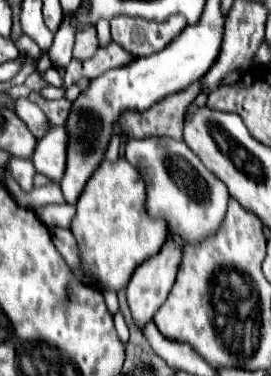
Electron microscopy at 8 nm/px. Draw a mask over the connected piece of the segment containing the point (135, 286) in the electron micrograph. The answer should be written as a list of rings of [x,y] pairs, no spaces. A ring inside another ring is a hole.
[[[174,235],[174,241],[166,241],[164,247],[160,249],[158,255],[150,257],[148,261],[144,261],[132,275],[128,287],[126,287],[126,297],[128,297],[128,307],[130,313],[134,317],[134,321],[138,323],[138,327],[142,329],[146,323],[154,321],[156,311],[160,309],[160,305],[164,305],[172,285],[174,285],[174,277],[178,271],[178,263],[180,263],[180,245],[184,245],[184,241],[180,237]]]

